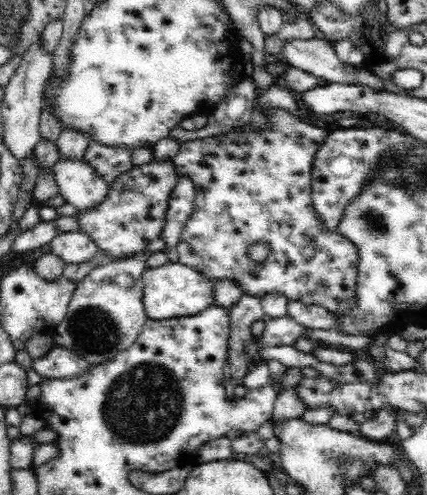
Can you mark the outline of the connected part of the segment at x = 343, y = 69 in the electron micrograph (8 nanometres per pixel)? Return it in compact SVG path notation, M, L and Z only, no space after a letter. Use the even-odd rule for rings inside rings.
M297 39L294 41L289 41L285 46L282 47L280 53L285 56L285 59L293 67L305 70L312 73L315 77L321 77L324 79L325 83L339 83L343 85L359 85L367 86L372 90L383 91L385 87L385 82L383 78L375 72L371 72L362 66L357 67L353 64L343 62L337 52L335 52L335 43L325 41L325 39Z

